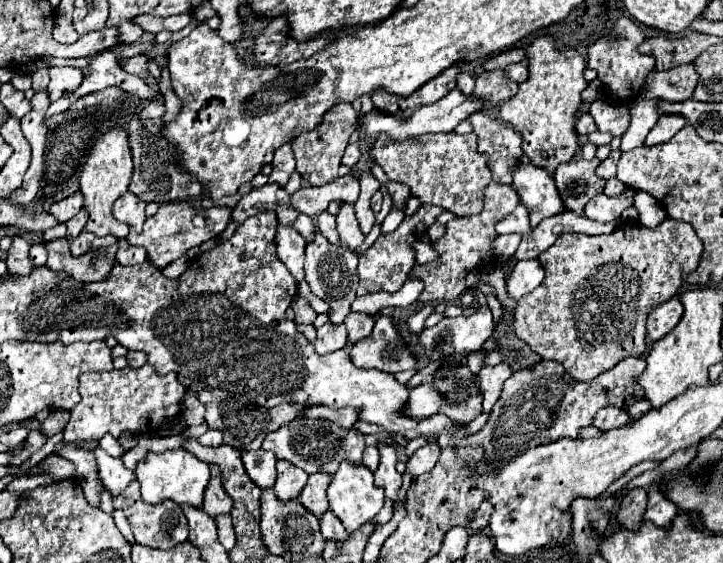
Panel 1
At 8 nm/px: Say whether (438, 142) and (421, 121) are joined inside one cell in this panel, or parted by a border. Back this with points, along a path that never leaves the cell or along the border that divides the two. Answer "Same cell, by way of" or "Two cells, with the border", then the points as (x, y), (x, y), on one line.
Two cells, with the border (371, 145), (381, 133), (386, 133), (395, 141), (404, 141), (405, 139), (424, 134), (454, 131)

